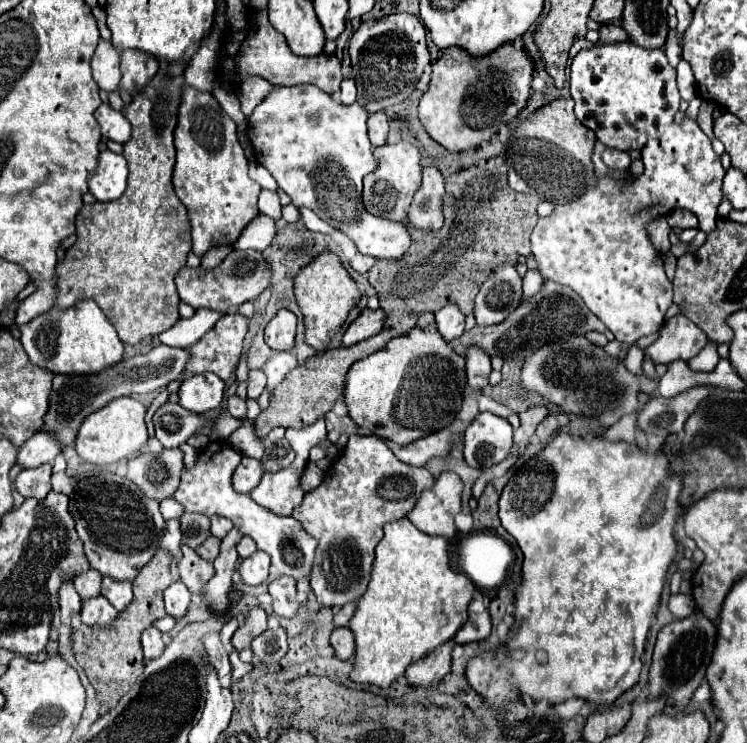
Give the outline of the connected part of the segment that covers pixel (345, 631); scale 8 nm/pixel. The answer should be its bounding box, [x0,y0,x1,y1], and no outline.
[331,628,355,660]

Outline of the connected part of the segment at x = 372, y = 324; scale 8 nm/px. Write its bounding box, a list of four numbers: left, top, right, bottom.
[343,308,385,346]

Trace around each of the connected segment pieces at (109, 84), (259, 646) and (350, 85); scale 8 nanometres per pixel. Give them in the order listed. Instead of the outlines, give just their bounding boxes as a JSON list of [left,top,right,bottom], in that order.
[[91,40,121,92],[251,628,287,664],[339,80,357,106]]

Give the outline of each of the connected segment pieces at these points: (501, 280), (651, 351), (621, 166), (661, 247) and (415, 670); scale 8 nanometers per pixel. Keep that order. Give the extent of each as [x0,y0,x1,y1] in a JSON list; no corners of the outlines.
[[475,264,523,326],[645,314,707,362],[603,148,631,170],[649,218,673,254],[405,642,453,688]]

